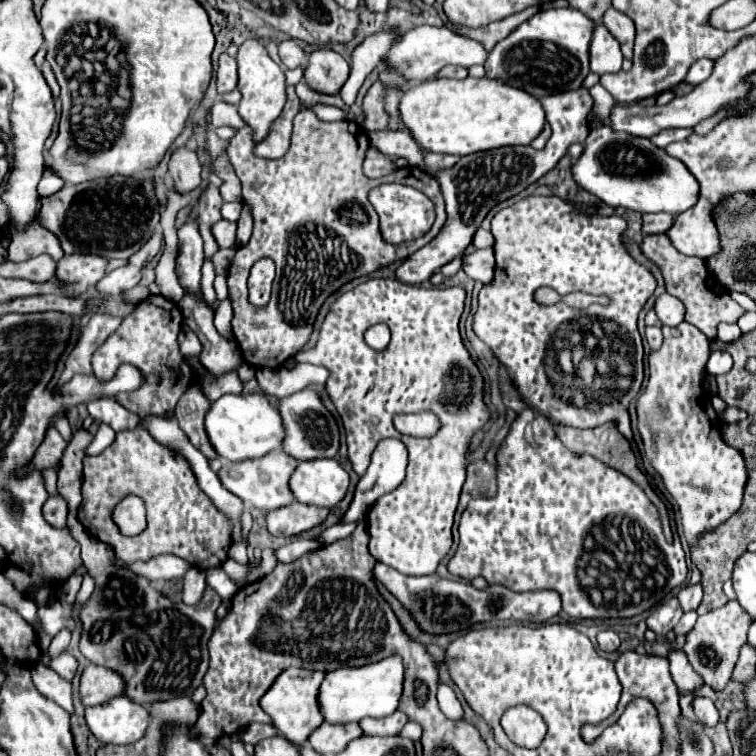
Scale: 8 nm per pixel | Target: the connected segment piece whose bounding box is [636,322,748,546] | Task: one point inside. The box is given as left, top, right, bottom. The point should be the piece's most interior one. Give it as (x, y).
(682, 438)

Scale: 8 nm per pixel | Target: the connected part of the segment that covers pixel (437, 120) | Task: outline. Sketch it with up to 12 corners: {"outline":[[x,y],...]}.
{"outline":[[490,78],[410,86],[400,118],[426,152],[530,144],[540,102]]}

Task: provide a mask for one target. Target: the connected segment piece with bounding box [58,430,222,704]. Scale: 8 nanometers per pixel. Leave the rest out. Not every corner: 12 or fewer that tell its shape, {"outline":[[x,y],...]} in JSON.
{"outline":[[68,442],[58,492],[92,596],[80,652],[120,672],[138,704],[192,696],[222,598],[172,602],[86,532],[82,460]]}

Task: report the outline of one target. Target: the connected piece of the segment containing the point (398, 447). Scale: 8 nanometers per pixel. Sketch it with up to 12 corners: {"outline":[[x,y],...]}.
{"outline":[[382,440],[342,523],[361,519],[406,476],[406,446]]}

